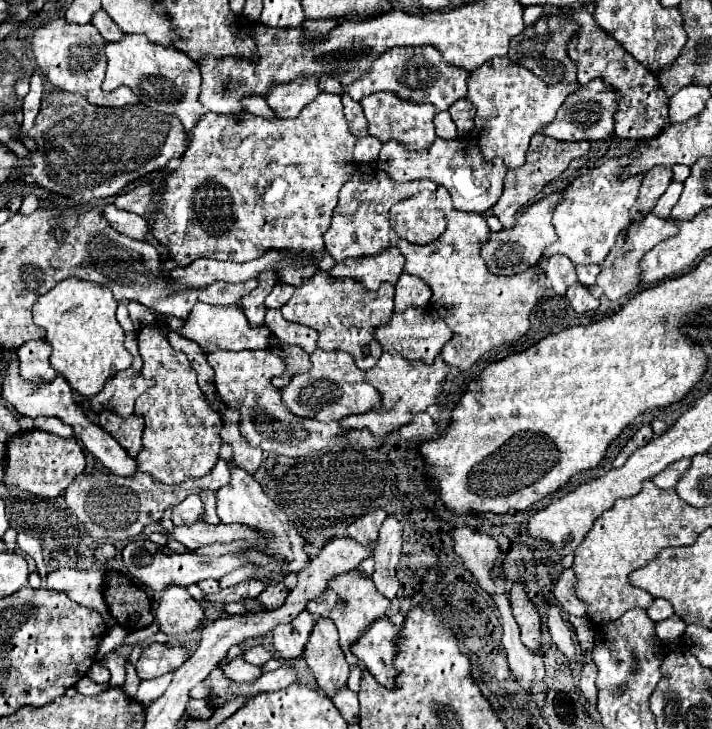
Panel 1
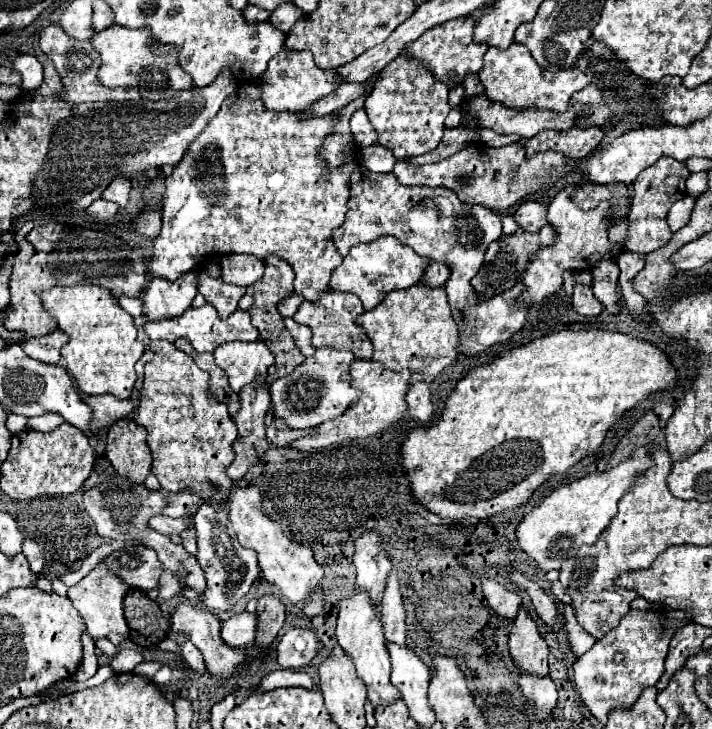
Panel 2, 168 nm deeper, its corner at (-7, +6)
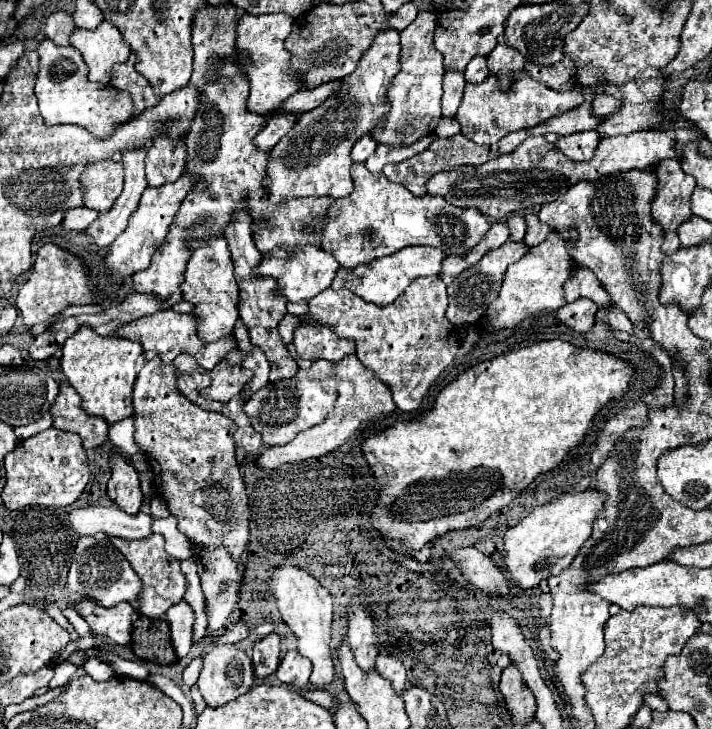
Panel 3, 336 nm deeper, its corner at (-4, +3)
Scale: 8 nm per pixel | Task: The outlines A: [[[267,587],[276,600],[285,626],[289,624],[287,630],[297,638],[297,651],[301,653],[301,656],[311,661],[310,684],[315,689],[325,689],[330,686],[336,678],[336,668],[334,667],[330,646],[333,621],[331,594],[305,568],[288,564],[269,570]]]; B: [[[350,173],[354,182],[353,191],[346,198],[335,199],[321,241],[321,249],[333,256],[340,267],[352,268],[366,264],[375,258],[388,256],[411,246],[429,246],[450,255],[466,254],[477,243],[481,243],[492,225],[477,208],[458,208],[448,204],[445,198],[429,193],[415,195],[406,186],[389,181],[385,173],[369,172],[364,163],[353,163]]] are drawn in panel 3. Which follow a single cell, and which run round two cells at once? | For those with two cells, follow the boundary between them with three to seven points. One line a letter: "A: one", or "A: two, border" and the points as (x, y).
A: one
B: one

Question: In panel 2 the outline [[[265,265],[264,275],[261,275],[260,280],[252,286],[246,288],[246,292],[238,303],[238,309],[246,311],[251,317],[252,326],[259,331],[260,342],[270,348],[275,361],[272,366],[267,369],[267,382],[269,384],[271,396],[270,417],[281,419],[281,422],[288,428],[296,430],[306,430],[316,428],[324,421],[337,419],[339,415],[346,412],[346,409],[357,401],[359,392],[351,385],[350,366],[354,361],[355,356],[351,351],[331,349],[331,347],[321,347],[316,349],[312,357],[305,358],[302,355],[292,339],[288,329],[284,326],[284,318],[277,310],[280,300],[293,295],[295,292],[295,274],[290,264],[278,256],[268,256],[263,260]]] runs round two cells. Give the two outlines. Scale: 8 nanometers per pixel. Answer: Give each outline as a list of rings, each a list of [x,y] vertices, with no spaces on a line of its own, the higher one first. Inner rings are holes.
[[[268,256],[263,260],[265,265],[264,275],[252,286],[246,288],[246,292],[238,303],[238,309],[246,311],[251,317],[252,326],[259,331],[260,342],[270,348],[275,361],[267,369],[267,382],[272,384],[275,379],[284,377],[294,372],[294,369],[304,362],[304,355],[300,352],[288,329],[284,326],[284,318],[277,310],[280,300],[293,295],[295,292],[295,274],[290,264],[278,256]]]
[[[331,347],[316,349],[314,355],[305,358],[294,372],[269,384],[270,417],[281,419],[286,427],[296,430],[316,428],[324,421],[337,419],[359,397],[358,390],[350,380],[350,366],[354,359],[351,351]]]

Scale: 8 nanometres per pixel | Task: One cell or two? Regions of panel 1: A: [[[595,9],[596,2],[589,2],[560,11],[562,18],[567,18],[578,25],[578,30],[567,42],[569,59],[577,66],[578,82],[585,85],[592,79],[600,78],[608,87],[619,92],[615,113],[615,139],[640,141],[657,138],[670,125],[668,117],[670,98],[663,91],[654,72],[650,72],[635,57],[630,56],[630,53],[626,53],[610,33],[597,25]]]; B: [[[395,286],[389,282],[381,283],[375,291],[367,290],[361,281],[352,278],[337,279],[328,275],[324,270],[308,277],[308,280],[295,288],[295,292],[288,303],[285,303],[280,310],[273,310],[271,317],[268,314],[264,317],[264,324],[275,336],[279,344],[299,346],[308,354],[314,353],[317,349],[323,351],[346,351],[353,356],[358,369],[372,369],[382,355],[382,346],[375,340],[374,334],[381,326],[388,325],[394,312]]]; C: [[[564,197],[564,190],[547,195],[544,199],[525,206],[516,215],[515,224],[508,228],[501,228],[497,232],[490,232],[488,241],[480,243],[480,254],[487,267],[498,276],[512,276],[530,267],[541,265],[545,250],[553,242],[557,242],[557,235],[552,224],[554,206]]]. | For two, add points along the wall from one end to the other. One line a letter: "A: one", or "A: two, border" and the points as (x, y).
A: one
B: two, border (280, 310), (287, 320), (312, 328), (317, 334), (318, 348)
C: one

